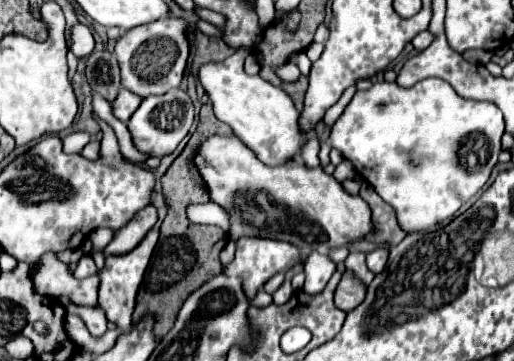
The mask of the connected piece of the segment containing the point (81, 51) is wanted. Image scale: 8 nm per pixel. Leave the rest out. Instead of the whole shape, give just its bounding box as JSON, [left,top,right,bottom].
[70,22,94,60]

